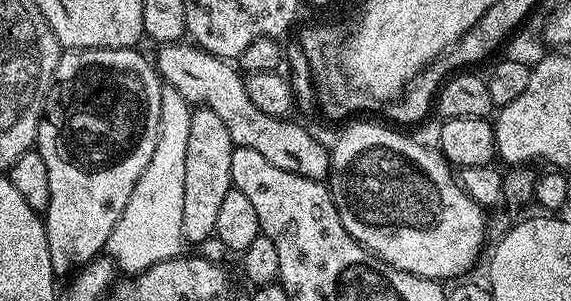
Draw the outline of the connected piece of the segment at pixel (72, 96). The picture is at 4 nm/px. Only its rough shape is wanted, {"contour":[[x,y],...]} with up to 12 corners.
{"contour":[[65,49],[35,144],[54,276],[105,251],[157,148],[163,80]]}

